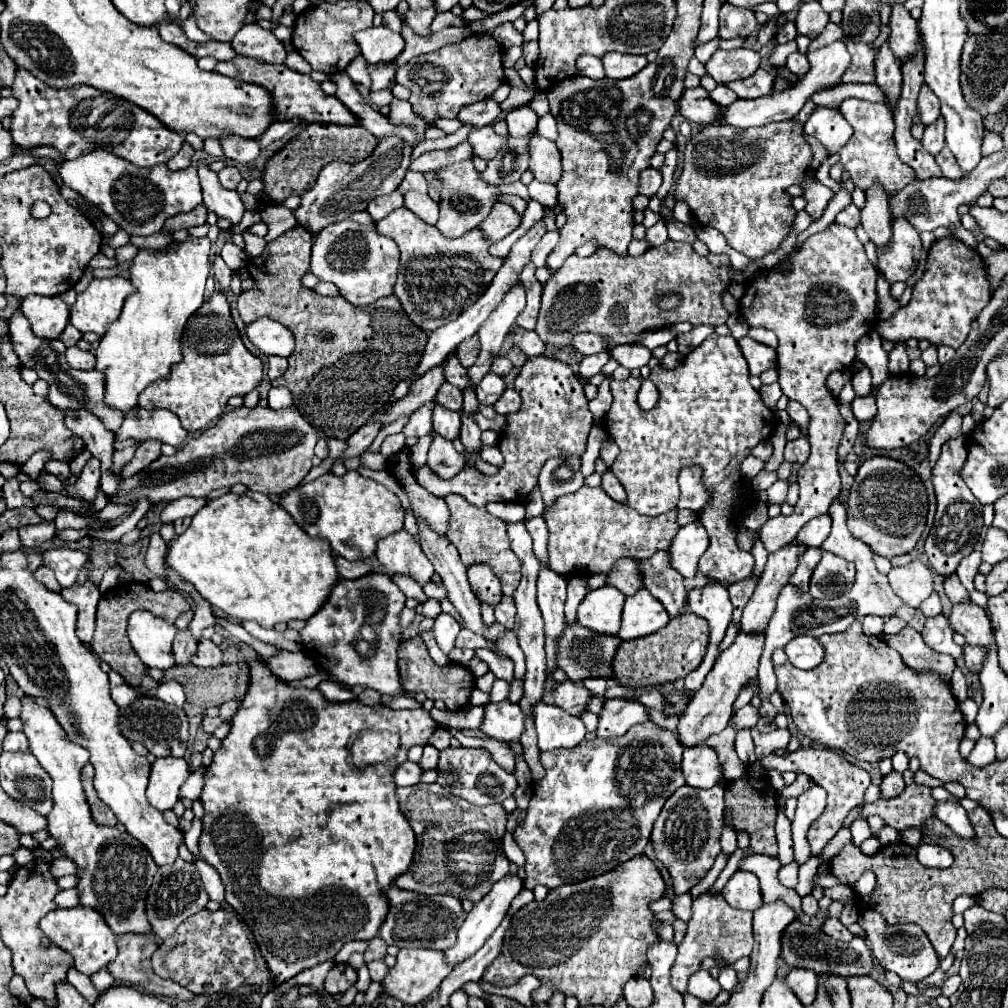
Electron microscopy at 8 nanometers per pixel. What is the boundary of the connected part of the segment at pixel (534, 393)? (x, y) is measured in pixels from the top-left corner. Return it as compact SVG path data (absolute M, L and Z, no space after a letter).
M545 355L527 359L519 377L515 379L515 389L523 397L523 405L517 413L507 415L507 427L499 443L505 459L501 469L495 475L483 475L479 469L473 469L473 465L467 463L465 469L453 477L453 481L441 481L429 469L429 465L421 465L415 471L419 485L437 497L445 497L449 493L463 495L471 505L477 507L485 507L487 503L523 505L529 493L537 487L539 471L549 457L581 457L585 453L593 415L587 407L589 401L583 393L583 383L569 365Z

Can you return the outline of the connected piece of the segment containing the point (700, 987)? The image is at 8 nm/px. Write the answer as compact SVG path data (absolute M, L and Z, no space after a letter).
M697 971L689 977L689 993L701 1001L713 1001L719 995L719 981L709 975L709 971Z

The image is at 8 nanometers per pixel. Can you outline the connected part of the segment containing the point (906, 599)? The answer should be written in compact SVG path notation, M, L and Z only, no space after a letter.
M911 561L905 567L893 567L889 583L903 603L917 609L933 591L933 571L921 561Z

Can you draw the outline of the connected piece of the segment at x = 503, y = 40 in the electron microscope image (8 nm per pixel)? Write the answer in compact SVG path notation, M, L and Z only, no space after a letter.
M503 23L493 31L487 31L497 39L501 47L511 47L511 45L523 45L523 35L513 29L513 23Z

